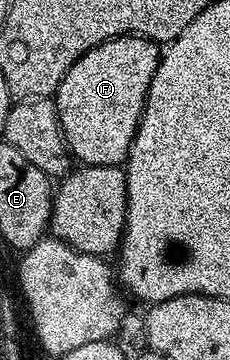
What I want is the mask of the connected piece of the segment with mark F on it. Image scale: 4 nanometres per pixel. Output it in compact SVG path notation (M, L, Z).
M122 34L120 38L100 42L71 64L59 84L55 101L65 144L78 163L121 166L128 158L162 53L162 47L149 38Z

